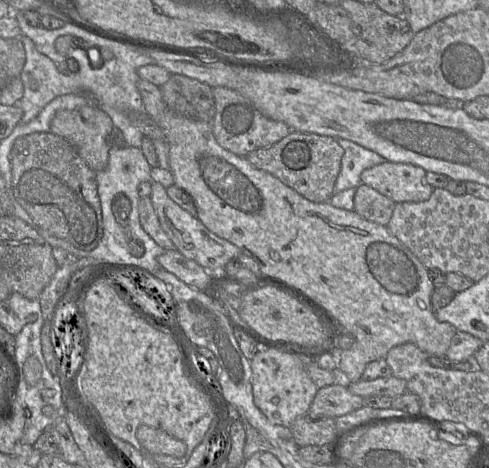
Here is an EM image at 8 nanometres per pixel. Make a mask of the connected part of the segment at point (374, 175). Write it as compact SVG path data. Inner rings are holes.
M385 161L365 169L360 179L362 184L395 203L423 202L430 198L434 190L426 180L426 172L412 164Z

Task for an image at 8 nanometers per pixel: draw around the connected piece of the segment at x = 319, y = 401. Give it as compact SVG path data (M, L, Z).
M338 381L332 385L318 388L310 405L309 414L336 418L362 406L364 406L364 398L350 392L346 381Z

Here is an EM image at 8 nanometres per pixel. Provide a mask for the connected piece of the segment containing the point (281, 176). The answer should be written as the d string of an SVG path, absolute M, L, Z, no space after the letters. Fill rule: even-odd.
M291 131L286 137L266 148L250 152L245 158L259 170L266 171L315 203L329 202L341 168L344 150L335 138L313 133Z

